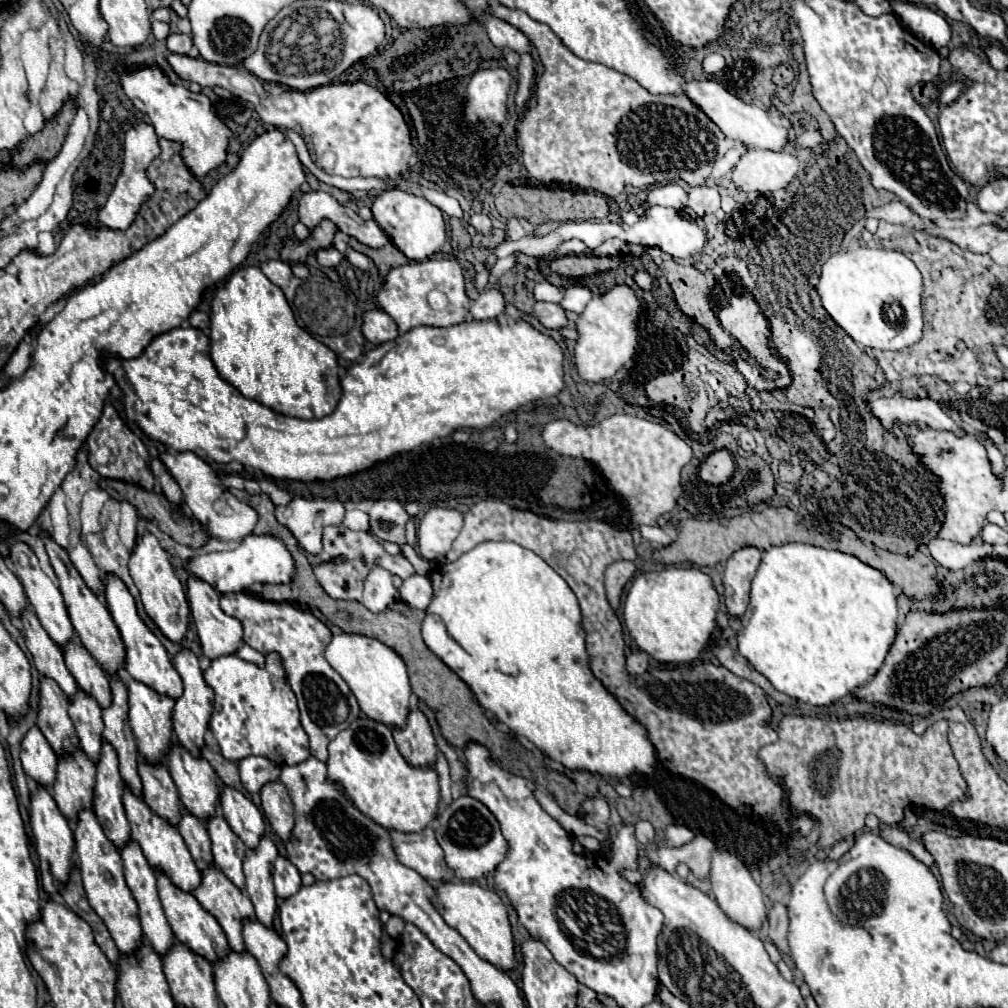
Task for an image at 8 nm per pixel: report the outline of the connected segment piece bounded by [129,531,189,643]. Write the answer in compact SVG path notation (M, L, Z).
M145 531L139 537L139 543L131 551L129 571L131 571L131 577L137 585L137 589L139 589L145 613L153 619L153 623L161 629L161 633L169 641L181 643L181 639L185 637L185 633L189 629L189 603L185 597L185 589L167 559L167 551L159 545L159 541L153 533Z

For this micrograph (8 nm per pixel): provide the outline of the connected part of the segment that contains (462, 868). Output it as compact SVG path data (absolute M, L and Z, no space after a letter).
M463 795L455 799L437 819L435 837L445 851L445 861L455 869L459 879L479 879L495 871L495 867L507 857L507 841L499 829L495 815L477 799Z

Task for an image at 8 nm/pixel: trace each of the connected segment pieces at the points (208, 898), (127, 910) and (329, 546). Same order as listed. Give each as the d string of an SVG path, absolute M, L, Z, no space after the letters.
M209 867L203 873L201 885L193 891L201 907L211 913L223 927L229 947L237 953L245 951L243 921L253 919L255 911L249 897L237 889L217 867Z
M93 811L79 813L79 821L75 825L75 849L79 857L79 871L83 879L83 887L87 893L87 901L93 907L93 911L103 919L107 925L115 945L123 955L133 955L143 945L143 931L139 923L139 909L135 903L135 897L131 889L125 883L123 875L123 861L117 851L117 847L105 837L97 817L93 817Z
M333 525L323 531L323 551L319 555L311 557L311 567L313 567L317 581L327 591L329 597L359 601L361 591L363 591L363 581L365 581L369 569L373 569L373 565L377 561L379 561L379 565L385 565L385 569L389 569L393 575L399 575L401 579L407 579L415 573L413 565L405 557L389 555L371 533L351 531L351 529L345 529L343 525Z

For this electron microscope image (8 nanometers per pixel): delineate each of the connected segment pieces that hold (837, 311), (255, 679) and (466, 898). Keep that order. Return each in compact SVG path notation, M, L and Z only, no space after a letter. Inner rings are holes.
M865 247L835 253L825 263L817 287L825 311L857 345L899 351L921 339L923 279L915 263L903 253Z
M277 653L267 655L263 669L237 655L217 657L205 671L205 683L215 693L215 711L209 727L225 759L241 761L249 755L261 755L283 767L299 765L309 757L309 739L299 723L297 701L285 681Z
M441 883L439 887L435 887L435 891L437 891L435 905L443 915L443 919L465 937L465 941L475 949L475 953L481 959L505 971L517 967L511 925L507 919L505 905L497 893L485 891L479 885L469 885L469 883Z

